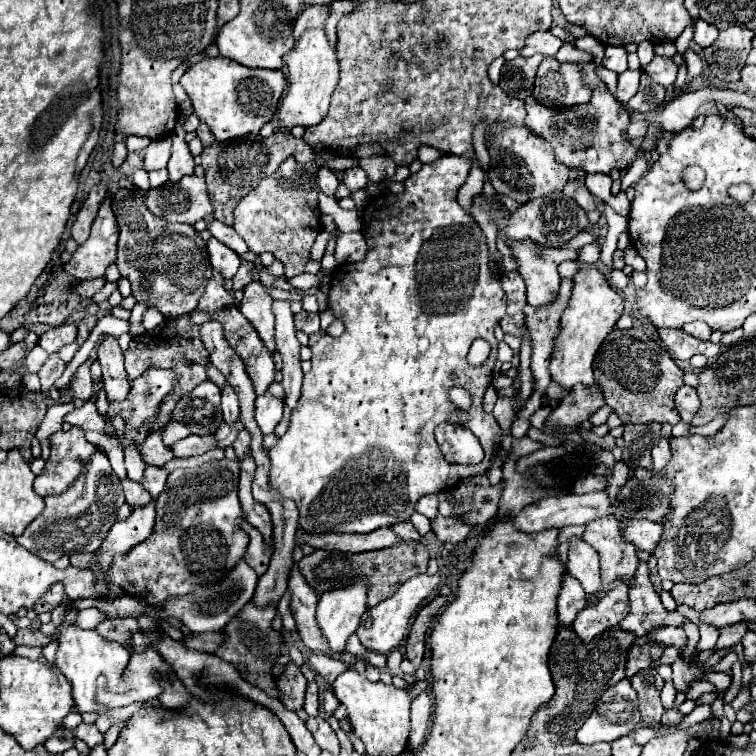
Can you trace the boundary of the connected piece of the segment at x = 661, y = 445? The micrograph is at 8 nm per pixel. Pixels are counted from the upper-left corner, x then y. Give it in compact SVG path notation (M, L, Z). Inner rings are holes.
M664 438L660 439L660 442L652 448L651 456L655 470L664 468L671 459L670 443L667 440Z

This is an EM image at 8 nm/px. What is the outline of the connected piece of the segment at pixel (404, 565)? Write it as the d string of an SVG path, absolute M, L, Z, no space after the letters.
M404 541L402 545L388 547L384 551L370 551L370 553L340 553L340 551L314 549L314 553L302 557L298 567L300 567L300 573L304 575L306 583L318 595L322 595L324 591L330 591L330 589L364 583L368 587L368 607L374 607L380 601L394 595L396 589L410 577L414 577L418 573L426 573L428 551L422 543L416 543L416 541Z

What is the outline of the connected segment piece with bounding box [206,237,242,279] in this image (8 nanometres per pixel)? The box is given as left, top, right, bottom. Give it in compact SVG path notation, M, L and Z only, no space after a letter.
M210 237L208 243L206 243L206 249L210 253L210 263L216 271L220 271L226 279L232 279L242 263L242 259L230 249L230 247L224 247L224 243L220 243L218 239Z

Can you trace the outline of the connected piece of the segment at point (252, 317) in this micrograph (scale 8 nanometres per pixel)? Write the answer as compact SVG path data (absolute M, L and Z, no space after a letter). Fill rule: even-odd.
M254 279L244 287L244 299L240 303L242 315L256 327L264 345L272 351L274 349L274 313L272 313L272 295L268 293L266 285Z

